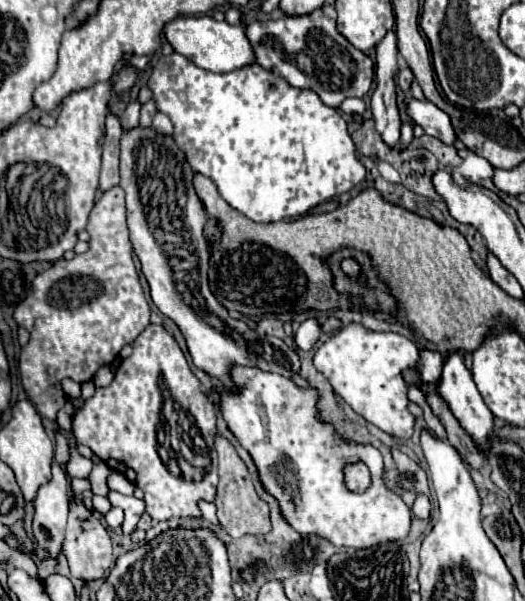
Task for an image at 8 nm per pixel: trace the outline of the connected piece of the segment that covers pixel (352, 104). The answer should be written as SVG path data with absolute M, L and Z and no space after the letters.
M346 98L341 104L340 109L349 115L360 114L362 115L366 110L366 104L362 98Z

